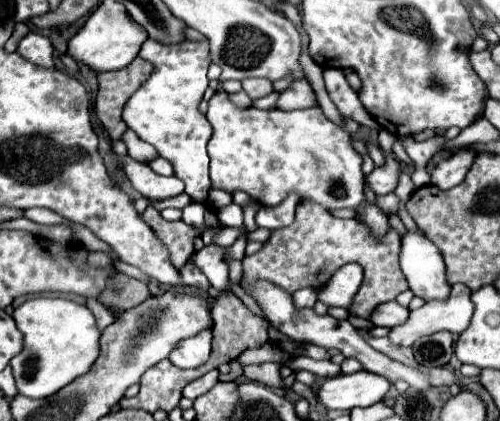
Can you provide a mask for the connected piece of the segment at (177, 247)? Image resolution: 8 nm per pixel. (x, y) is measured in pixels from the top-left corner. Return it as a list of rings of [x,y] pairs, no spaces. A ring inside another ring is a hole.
[[[151,206],[147,207],[141,217],[149,224],[152,230],[157,232],[157,236],[169,248],[173,266],[175,268],[183,268],[189,262],[191,254],[193,254],[193,240],[197,236],[201,236],[203,230],[195,228],[195,226],[189,226],[182,220],[175,222],[166,221],[162,218],[160,212]]]

